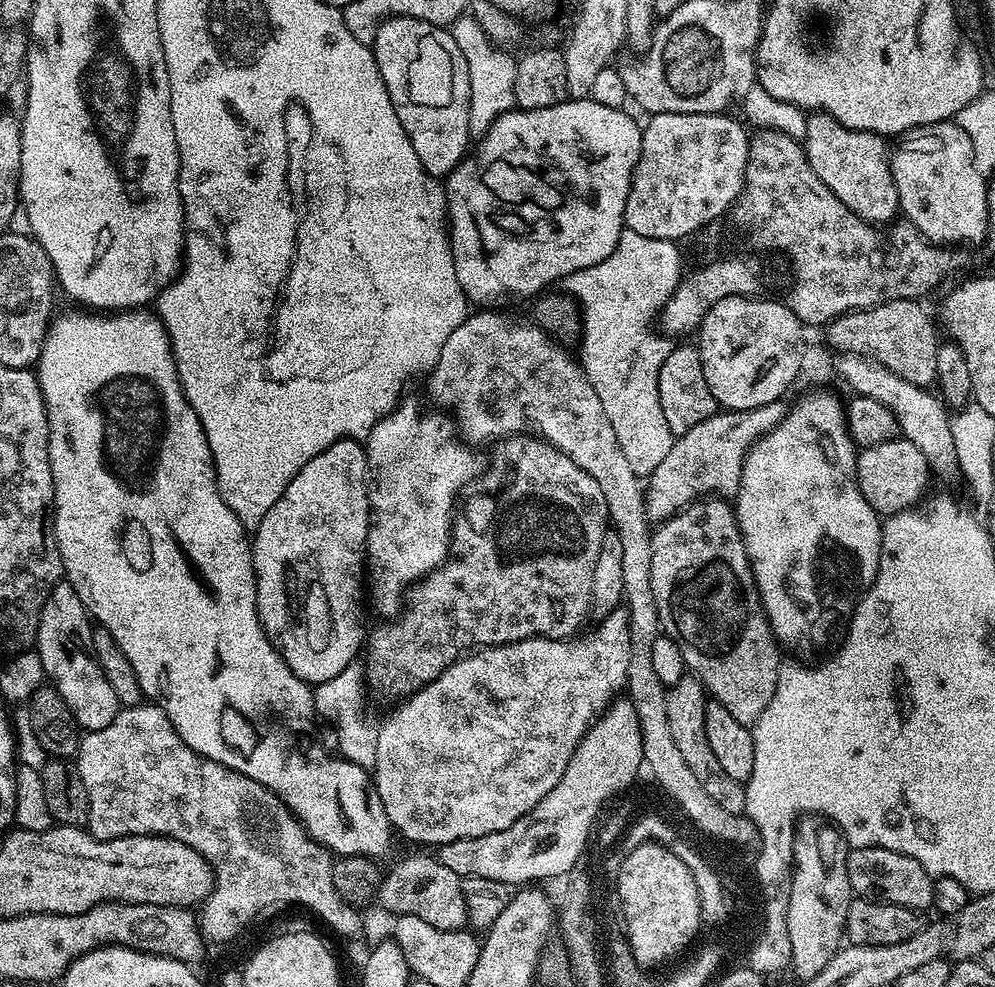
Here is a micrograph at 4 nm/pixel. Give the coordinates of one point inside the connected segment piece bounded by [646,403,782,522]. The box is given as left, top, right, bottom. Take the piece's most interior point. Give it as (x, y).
(707, 462)

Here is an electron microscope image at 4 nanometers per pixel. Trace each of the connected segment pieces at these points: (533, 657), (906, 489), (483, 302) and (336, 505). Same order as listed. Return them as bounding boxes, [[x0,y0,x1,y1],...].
[[374,607,630,846],[856,438,930,517],[446,98,641,306],[250,439,370,686]]

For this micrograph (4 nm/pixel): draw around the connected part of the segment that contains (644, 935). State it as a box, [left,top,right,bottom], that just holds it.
[616,844,702,970]

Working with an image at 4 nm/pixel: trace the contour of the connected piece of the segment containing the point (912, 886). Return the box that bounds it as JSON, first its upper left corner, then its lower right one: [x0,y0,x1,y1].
[848,848,933,910]

